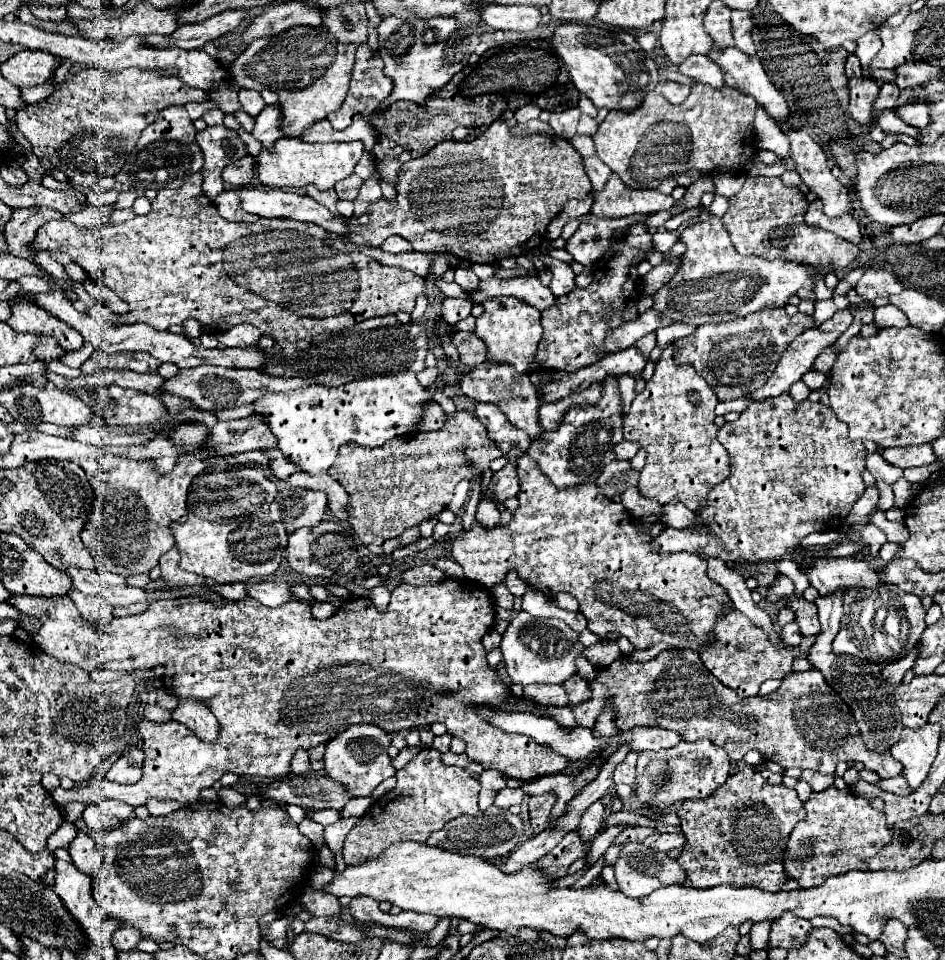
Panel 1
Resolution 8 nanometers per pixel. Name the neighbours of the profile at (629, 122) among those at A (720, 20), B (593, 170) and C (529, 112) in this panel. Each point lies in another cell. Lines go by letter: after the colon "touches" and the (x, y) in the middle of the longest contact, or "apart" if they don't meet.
A: apart
B: touches (603, 162)
C: apart

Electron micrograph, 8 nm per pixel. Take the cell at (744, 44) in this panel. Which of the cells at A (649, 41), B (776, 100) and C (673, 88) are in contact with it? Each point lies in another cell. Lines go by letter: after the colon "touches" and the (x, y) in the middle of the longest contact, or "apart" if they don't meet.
A: apart
B: touches (743, 52)
C: apart

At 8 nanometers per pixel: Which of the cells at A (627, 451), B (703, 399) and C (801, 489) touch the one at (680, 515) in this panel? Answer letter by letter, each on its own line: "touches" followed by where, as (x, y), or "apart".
A: apart
B: touches (682, 504)
C: touches (683, 529)

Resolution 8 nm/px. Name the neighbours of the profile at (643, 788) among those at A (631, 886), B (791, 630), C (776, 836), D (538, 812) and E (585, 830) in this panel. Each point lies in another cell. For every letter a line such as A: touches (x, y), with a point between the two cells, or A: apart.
A: apart
B: apart
C: touches (712, 791)
D: apart
E: apart

